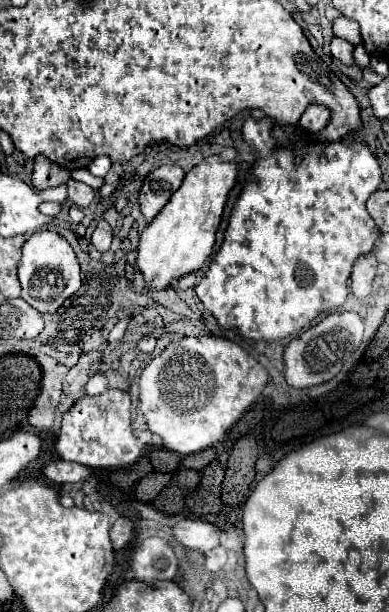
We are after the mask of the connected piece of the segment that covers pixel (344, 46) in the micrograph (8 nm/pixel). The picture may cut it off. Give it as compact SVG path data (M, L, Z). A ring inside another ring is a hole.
M333 37L333 41L331 41L331 53L333 53L333 57L337 57L339 61L343 61L345 65L353 65L353 57L351 57L353 45L347 43L345 39Z

